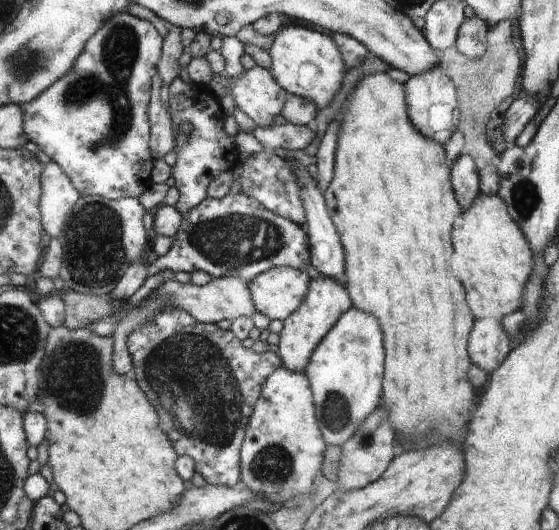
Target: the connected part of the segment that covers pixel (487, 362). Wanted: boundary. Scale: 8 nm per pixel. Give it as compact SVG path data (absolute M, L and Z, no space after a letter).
M494 318L476 320L476 328L472 328L468 339L468 353L472 354L472 362L490 372L500 368L513 350L511 340L502 327L502 323Z

